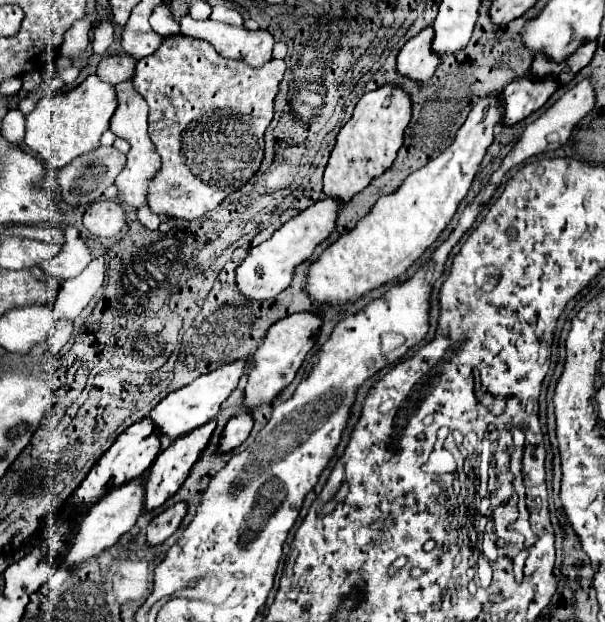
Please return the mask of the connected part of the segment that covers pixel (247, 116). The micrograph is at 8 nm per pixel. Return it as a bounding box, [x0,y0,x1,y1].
[133,34,283,220]

